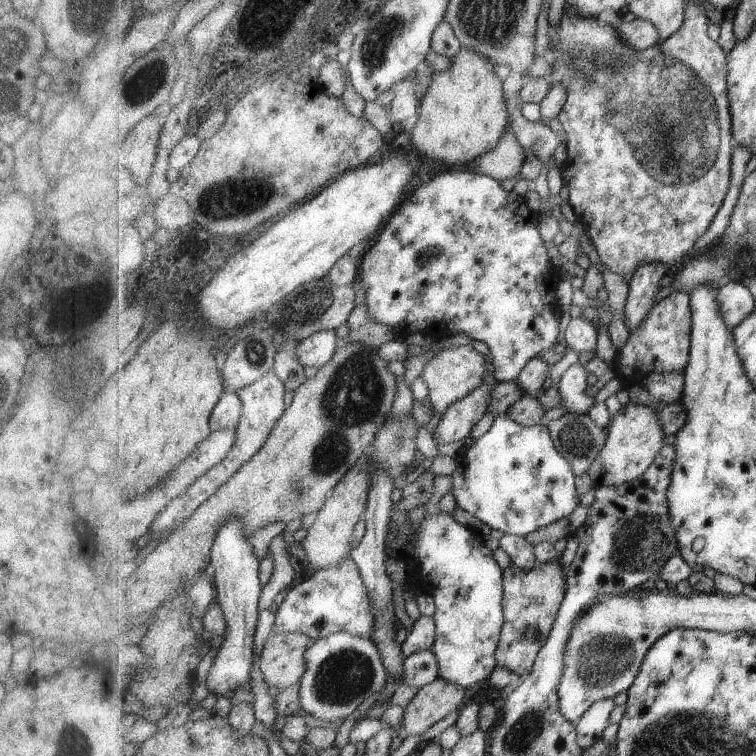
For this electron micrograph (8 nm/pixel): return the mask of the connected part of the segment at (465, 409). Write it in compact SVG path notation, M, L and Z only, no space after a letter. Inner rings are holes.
M483 384L466 398L451 404L443 414L433 438L439 444L447 444L466 439L475 424L490 410L495 384Z

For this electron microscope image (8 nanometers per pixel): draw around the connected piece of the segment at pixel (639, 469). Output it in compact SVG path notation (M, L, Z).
M633 402L622 406L607 429L608 438L603 451L588 471L596 486L620 486L624 483L636 482L655 463L657 456L666 446L662 441L667 435L658 414L659 411L656 412L649 406L641 406Z

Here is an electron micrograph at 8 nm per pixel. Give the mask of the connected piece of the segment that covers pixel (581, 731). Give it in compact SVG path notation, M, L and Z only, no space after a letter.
M602 699L593 704L575 724L578 730L578 744L583 751L592 748L602 740L601 736L605 728L612 724L610 721L615 708L615 700Z

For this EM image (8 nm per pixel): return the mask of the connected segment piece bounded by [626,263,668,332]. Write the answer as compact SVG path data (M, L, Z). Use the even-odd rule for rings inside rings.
M662 263L642 265L630 282L630 294L626 305L626 324L631 332L640 328L651 310L658 304L657 294L661 278L668 270Z

